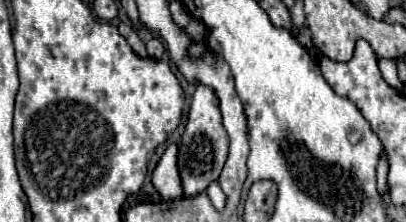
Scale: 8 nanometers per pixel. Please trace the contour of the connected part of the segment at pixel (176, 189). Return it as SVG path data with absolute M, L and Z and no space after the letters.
M171 143L167 147L167 151L163 153L163 157L159 159L151 181L157 187L161 199L167 201L167 199L183 197L181 177L179 177L179 169L177 169L177 145L175 143Z

